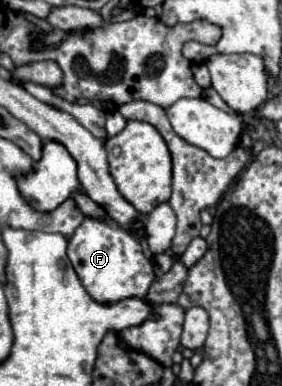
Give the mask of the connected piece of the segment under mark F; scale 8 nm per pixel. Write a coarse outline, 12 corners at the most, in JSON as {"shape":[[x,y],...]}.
{"shape":[[87,217],[67,257],[97,303],[145,299],[139,241]]}

